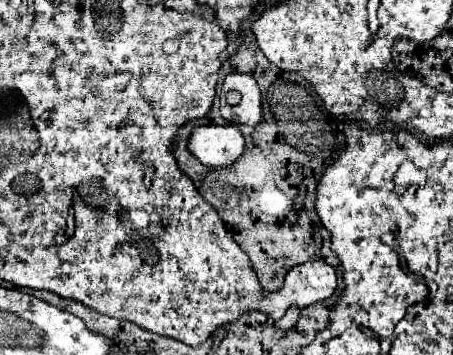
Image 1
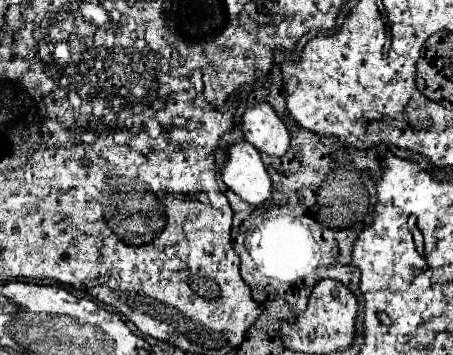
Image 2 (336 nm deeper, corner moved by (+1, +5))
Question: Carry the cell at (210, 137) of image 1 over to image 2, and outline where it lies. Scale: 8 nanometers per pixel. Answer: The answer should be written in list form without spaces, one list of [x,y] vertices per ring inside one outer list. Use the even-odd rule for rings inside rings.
[[[246,140],[228,148],[220,176],[234,194],[252,206],[260,206],[270,198],[272,180],[260,160],[260,152]]]

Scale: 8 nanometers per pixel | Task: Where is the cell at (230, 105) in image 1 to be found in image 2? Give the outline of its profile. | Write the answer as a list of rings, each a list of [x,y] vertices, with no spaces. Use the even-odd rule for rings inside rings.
[[[258,102],[244,112],[242,132],[246,142],[270,156],[284,156],[290,146],[290,134],[268,102]]]

